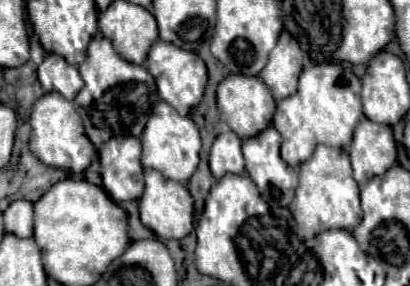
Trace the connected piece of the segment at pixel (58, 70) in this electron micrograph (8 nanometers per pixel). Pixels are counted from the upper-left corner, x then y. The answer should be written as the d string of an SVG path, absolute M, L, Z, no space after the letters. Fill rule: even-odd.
M47 55L37 69L43 91L57 91L67 101L73 101L75 95L83 89L83 79L77 71L77 65L67 63L61 55Z

